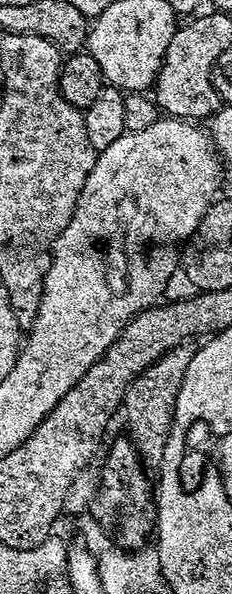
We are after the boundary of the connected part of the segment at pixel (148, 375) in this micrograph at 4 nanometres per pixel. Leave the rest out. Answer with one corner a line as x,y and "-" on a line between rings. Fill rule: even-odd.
193,342
181,343
171,351
165,351
148,369
130,382
124,400
126,423
130,426
128,438
134,442
134,447
142,457
143,464
150,469
162,466
164,449
168,445
170,430
174,424
176,397
180,393
180,385
184,381
184,373
188,373
188,365
192,362
196,347

